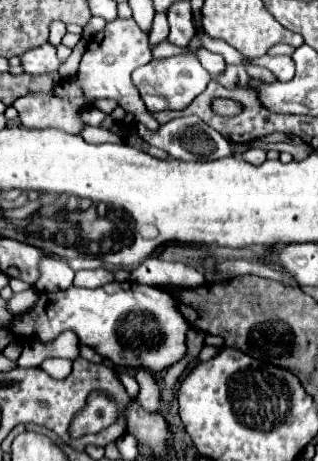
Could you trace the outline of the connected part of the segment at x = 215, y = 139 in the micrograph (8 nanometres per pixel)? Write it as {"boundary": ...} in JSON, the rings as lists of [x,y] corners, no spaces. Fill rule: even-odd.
{"boundary":[[[191,115],[191,117],[181,117],[181,119],[173,119],[167,125],[161,125],[157,131],[147,129],[145,125],[137,123],[135,125],[135,133],[149,145],[159,147],[163,151],[167,151],[171,157],[181,159],[181,161],[213,161],[213,159],[221,159],[221,157],[229,157],[231,151],[231,143],[219,135],[213,127],[209,127],[207,123],[203,123],[199,117]]]}

